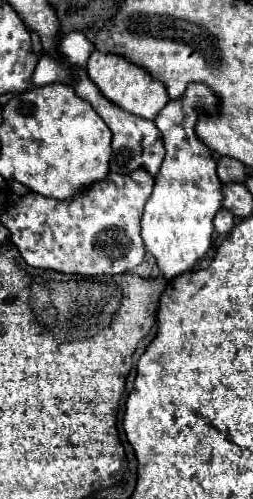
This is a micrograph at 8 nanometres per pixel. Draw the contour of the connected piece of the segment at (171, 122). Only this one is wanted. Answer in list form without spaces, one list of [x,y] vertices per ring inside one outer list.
[[[189,85],[185,97],[177,101],[169,101],[155,125],[159,127],[165,143],[165,159],[155,177],[153,193],[145,205],[145,213],[141,219],[141,239],[145,251],[149,251],[167,281],[173,281],[177,275],[191,271],[199,259],[211,247],[213,239],[213,217],[221,209],[221,193],[219,193],[219,177],[215,173],[215,159],[211,149],[207,149],[195,137],[195,107],[215,109],[215,95],[207,89],[207,85]]]

